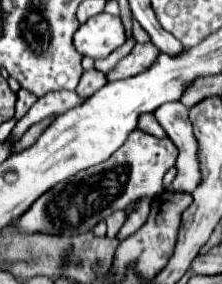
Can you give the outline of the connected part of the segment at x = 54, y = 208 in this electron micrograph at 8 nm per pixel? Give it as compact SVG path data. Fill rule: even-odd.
M140 129L130 133L130 139L104 163L90 167L46 191L32 207L20 217L18 229L22 233L48 233L48 235L78 235L90 231L96 223L110 217L114 211L126 209L142 195L156 197L162 189L162 177L176 163L178 151L170 139L152 137Z

